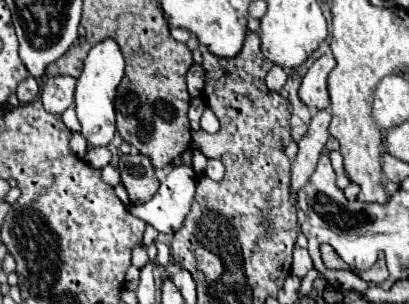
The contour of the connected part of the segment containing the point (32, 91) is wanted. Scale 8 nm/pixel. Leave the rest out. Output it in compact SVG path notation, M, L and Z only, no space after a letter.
M28 75L16 89L16 95L18 95L20 103L34 101L38 97L38 93L40 93L40 87L38 87L38 83L36 83L36 79L32 75Z

